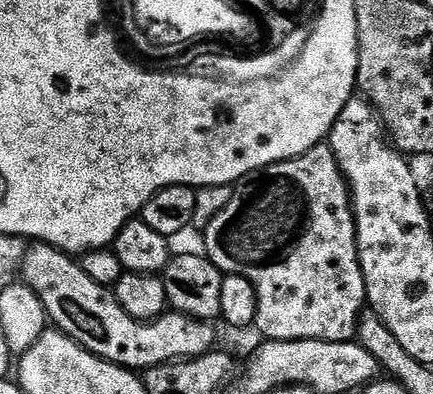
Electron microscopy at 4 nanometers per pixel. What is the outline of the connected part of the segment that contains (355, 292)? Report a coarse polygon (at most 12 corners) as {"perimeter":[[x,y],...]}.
{"perimeter":[[329,144],[251,173],[205,256],[266,341],[352,341],[367,308]]}

